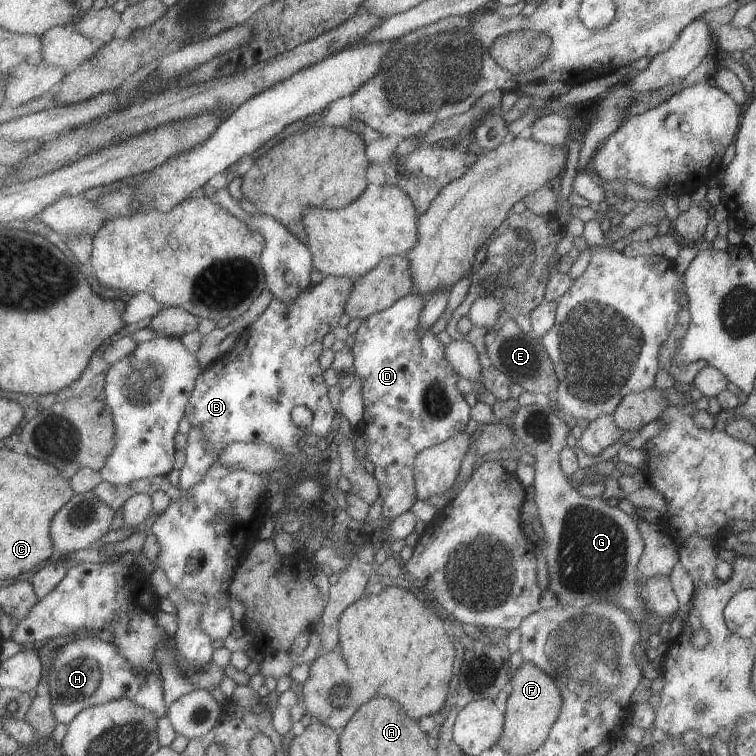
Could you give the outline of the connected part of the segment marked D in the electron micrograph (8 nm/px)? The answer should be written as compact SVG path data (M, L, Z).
M411 293L387 310L364 319L355 332L355 345L352 347L356 374L363 383L361 394L365 405L358 433L366 439L366 460L376 466L375 476L380 482L383 506L381 514L387 519L400 517L417 502L416 458L420 452L463 432L469 420L469 406L455 386L458 374L443 354L443 346L435 338L433 330L425 328L422 323L422 312L429 296Z

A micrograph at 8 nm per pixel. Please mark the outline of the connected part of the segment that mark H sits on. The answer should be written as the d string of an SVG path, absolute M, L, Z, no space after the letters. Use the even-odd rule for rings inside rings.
M87 637L67 643L60 650L60 654L54 661L52 674L50 675L50 691L52 694L52 707L58 722L69 724L81 711L86 708L108 703L113 699L133 699L137 704L154 712L158 718L169 713L165 704L165 690L162 692L163 680L160 674L139 672L132 662L125 658L115 643L107 643L95 637Z

